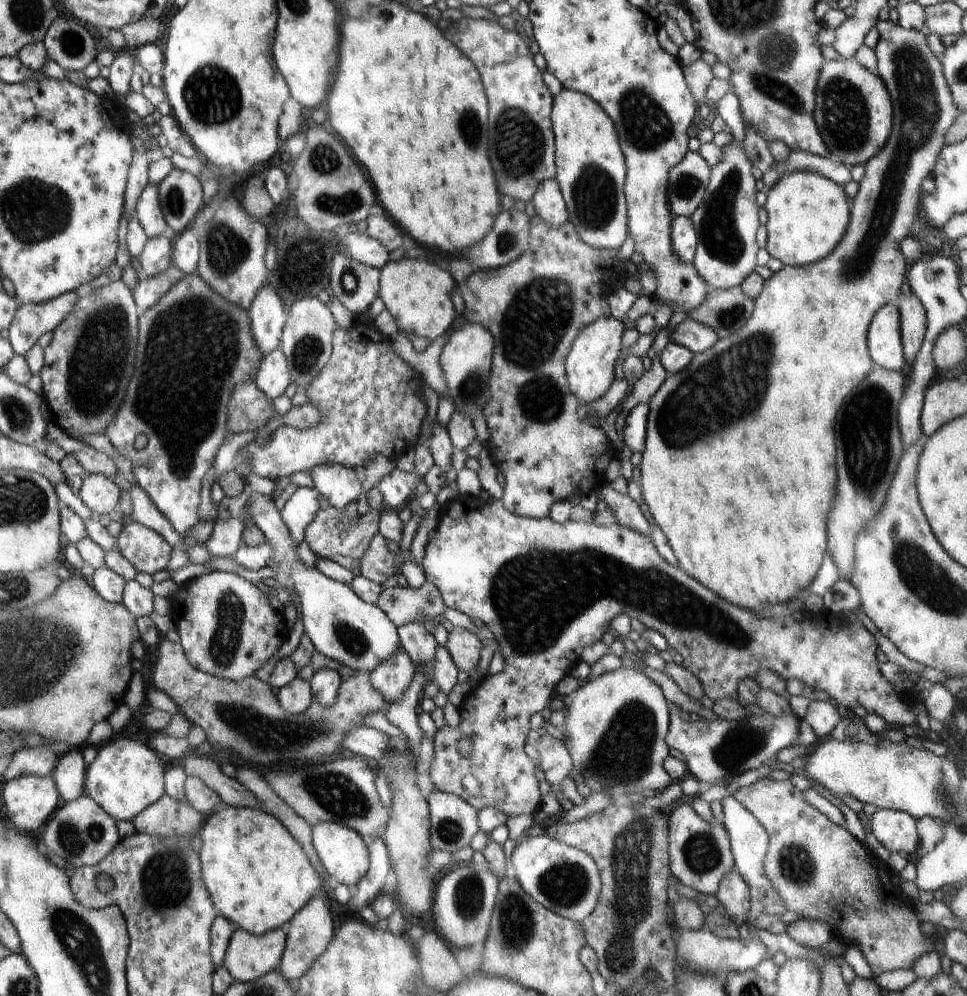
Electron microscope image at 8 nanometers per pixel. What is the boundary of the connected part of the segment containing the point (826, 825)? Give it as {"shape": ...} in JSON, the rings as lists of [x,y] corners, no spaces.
{"shape":[[[764,778],[740,787],[732,795],[756,817],[768,835],[764,870],[786,910],[798,914],[801,919],[826,922],[833,938],[860,951],[875,977],[898,969],[911,969],[917,956],[930,953],[932,949],[941,953],[940,941],[934,937],[932,928],[921,922],[912,900],[903,895],[900,887],[892,884],[893,873],[887,866],[858,842],[845,826],[832,823],[826,815],[805,802],[802,793],[790,780],[772,781]]]}

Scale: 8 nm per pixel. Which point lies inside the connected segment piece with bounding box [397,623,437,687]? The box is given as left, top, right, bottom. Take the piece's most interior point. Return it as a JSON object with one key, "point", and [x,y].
{"point":[415,639]}

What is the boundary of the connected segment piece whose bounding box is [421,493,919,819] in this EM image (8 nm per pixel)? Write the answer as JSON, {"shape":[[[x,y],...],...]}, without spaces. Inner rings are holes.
{"shape":[[[460,493],[457,497],[449,499],[444,503],[442,515],[439,525],[435,533],[431,535],[429,543],[426,544],[425,555],[421,560],[421,566],[424,569],[425,577],[430,581],[442,595],[443,602],[448,608],[453,608],[467,614],[469,618],[474,618],[477,623],[486,625],[496,636],[496,640],[500,645],[500,654],[503,656],[505,667],[500,674],[488,674],[466,695],[459,707],[461,723],[458,727],[448,727],[447,724],[443,730],[437,731],[433,741],[435,750],[434,762],[430,769],[430,778],[433,782],[433,788],[436,791],[445,793],[454,793],[456,796],[463,798],[471,807],[477,811],[486,807],[492,807],[503,812],[507,818],[514,818],[520,814],[535,815],[540,813],[540,796],[539,791],[539,768],[537,763],[533,761],[524,751],[524,745],[530,741],[528,733],[530,732],[530,716],[538,714],[546,708],[548,700],[552,698],[552,694],[556,692],[557,684],[560,680],[569,675],[568,668],[575,665],[575,660],[580,658],[582,651],[594,643],[600,643],[602,635],[608,632],[609,622],[618,615],[628,615],[630,618],[640,620],[642,624],[650,630],[655,630],[658,634],[662,634],[666,638],[669,649],[674,649],[684,660],[684,668],[688,669],[703,686],[704,692],[708,698],[713,701],[721,701],[722,699],[738,699],[738,684],[744,678],[756,679],[760,670],[772,670],[778,676],[786,680],[800,680],[802,684],[808,684],[814,690],[822,690],[830,696],[833,702],[843,704],[843,706],[856,711],[856,708],[862,707],[867,713],[880,716],[888,725],[893,726],[897,733],[905,734],[913,732],[918,728],[918,716],[912,709],[912,703],[908,700],[908,695],[898,692],[894,689],[893,684],[880,673],[878,669],[879,660],[876,659],[876,650],[878,650],[878,642],[872,633],[870,633],[862,623],[851,623],[844,618],[840,618],[840,614],[830,614],[822,611],[817,614],[808,614],[802,622],[797,622],[792,616],[778,618],[758,618],[752,611],[740,608],[723,598],[720,598],[715,592],[708,590],[703,584],[693,579],[689,574],[679,567],[675,567],[668,563],[658,553],[656,546],[650,537],[644,536],[634,530],[628,529],[623,525],[601,525],[596,522],[568,520],[564,524],[556,524],[549,516],[543,519],[533,519],[530,517],[521,517],[511,512],[502,504],[501,500],[493,499],[489,496],[487,499],[481,499],[480,496],[468,496]],[[461,734],[471,737],[473,747],[466,760],[459,751],[457,743],[461,739]],[[466,774],[474,774],[480,783],[480,795],[472,798],[462,785],[462,777]]]}

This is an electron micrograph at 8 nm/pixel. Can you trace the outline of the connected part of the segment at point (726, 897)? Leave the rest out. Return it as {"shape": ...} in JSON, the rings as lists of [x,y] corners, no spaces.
{"shape":[[[734,866],[722,879],[715,896],[720,902],[723,914],[729,917],[748,919],[751,909],[749,892],[749,886]]]}

